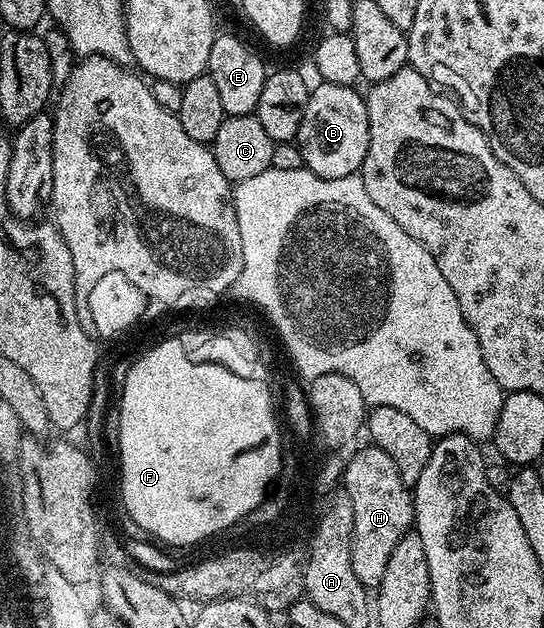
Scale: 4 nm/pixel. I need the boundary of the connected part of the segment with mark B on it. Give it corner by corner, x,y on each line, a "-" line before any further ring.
319,82
310,92
304,117
300,121
298,138
296,140
300,153
302,154
303,168
316,177
325,179
339,179
349,175
357,175
362,170
364,153
368,153
368,109
363,92
354,87
344,85
332,85
331,83

